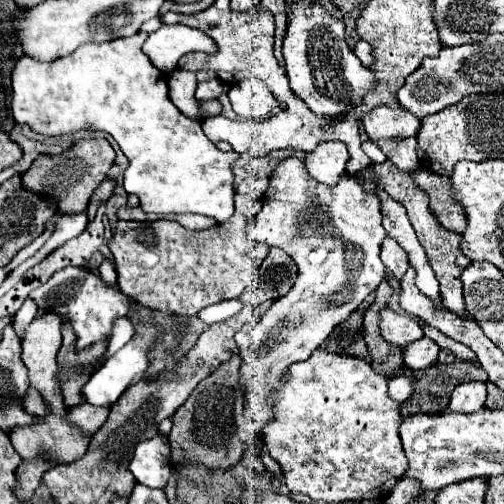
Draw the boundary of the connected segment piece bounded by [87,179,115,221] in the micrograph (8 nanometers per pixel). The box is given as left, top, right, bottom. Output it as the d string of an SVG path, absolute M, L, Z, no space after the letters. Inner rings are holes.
M105 179L105 181L103 181L103 183L93 191L91 201L89 201L89 207L87 207L89 221L95 217L95 213L97 213L99 205L101 205L103 201L107 201L107 199L109 199L109 195L113 193L113 189L115 189L115 179Z

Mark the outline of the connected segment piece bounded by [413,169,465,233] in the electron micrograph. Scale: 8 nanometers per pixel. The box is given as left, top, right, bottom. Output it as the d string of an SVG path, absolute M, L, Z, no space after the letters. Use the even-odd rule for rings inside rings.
M421 169L413 173L413 179L429 195L431 211L437 215L439 223L457 233L465 231L465 211L461 211L461 207L457 207L457 199L453 199L449 177Z

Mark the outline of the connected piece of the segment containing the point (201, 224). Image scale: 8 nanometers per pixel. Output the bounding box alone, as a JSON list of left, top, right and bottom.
[161,215,215,229]

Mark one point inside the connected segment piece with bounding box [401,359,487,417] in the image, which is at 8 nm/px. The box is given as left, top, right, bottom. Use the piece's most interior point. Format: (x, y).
(434, 385)

